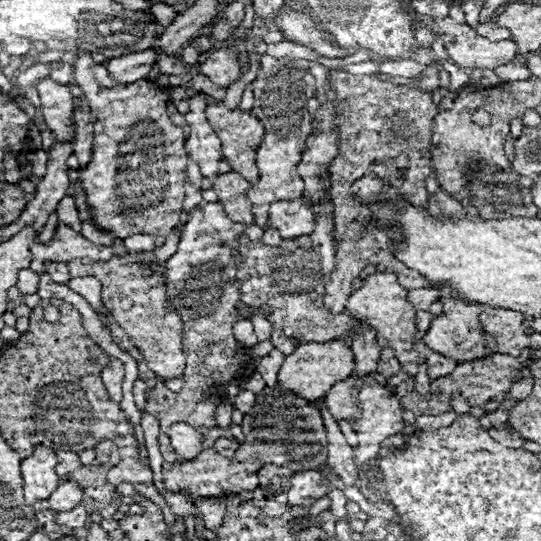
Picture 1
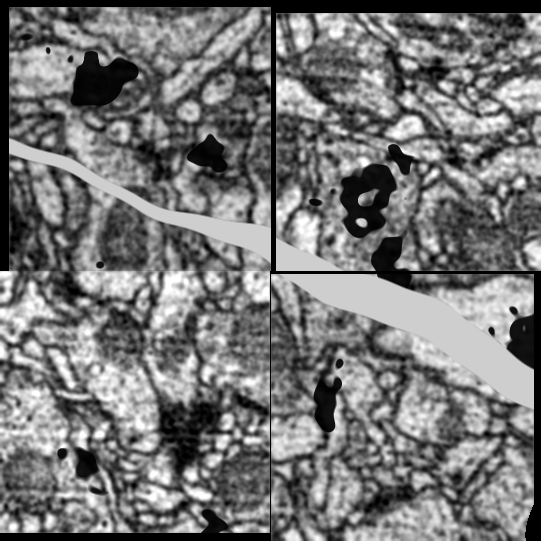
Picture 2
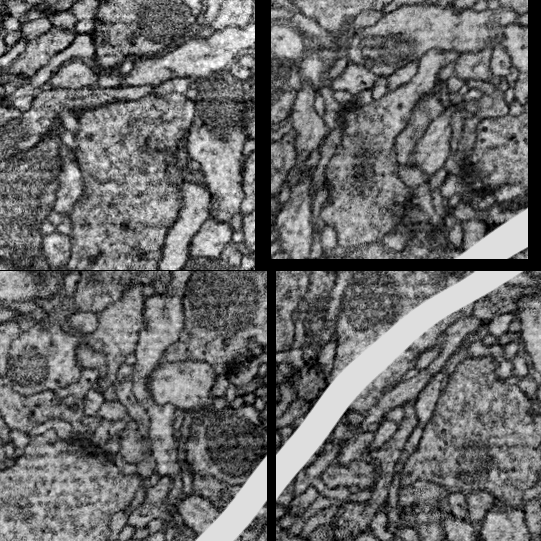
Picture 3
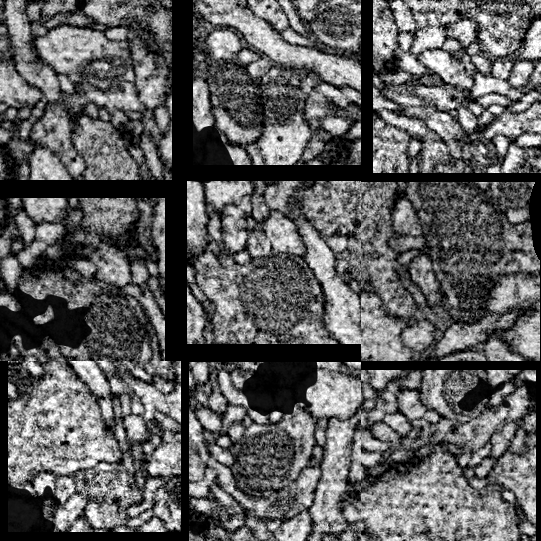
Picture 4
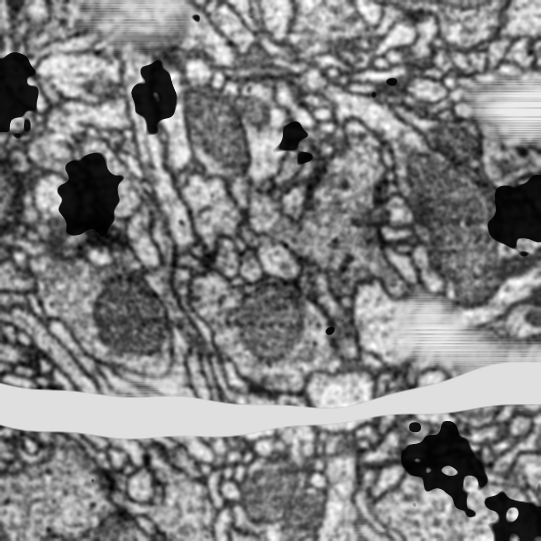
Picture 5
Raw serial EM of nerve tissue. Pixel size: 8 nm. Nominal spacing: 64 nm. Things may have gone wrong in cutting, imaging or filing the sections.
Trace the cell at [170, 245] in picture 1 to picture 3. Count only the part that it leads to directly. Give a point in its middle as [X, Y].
[329, 238]

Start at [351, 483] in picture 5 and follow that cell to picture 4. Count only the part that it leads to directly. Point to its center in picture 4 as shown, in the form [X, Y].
[335, 467]

